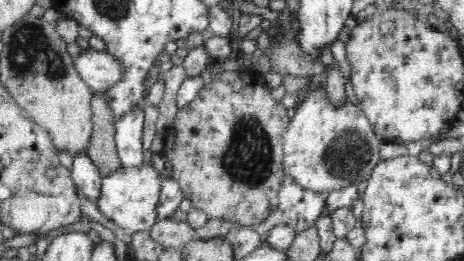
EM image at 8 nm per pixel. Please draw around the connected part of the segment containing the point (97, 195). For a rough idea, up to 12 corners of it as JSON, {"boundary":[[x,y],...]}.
{"boundary":[[86,153],[74,159],[76,189],[98,207],[103,177]]}

